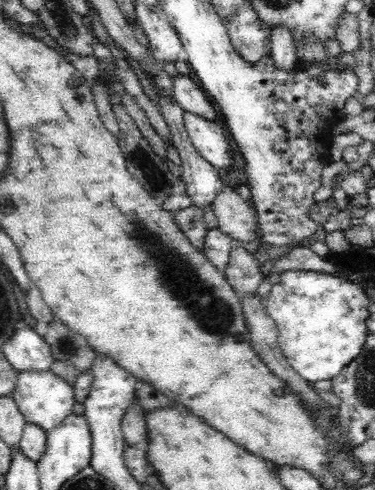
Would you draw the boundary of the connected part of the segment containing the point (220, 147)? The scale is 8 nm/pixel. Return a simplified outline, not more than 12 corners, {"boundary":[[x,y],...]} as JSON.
{"boundary":[[190,112],[183,124],[208,164],[232,168],[234,149],[221,124]]}

